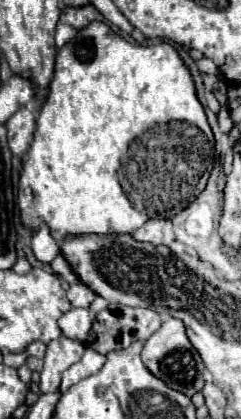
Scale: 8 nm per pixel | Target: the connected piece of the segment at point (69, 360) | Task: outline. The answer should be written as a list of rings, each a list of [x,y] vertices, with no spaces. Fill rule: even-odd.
[[[64,335],[56,341],[52,341],[46,347],[46,355],[44,355],[44,369],[40,373],[40,391],[50,393],[56,391],[60,387],[60,377],[62,373],[74,365],[78,359],[82,359],[86,345],[66,339]]]

